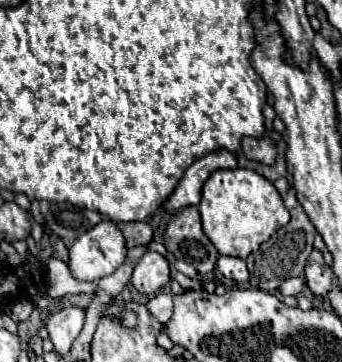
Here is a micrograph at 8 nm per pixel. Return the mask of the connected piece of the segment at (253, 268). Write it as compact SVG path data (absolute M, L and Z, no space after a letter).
M292 187L288 189L288 197L284 199L284 205L286 205L286 209L292 215L290 223L282 229L282 233L278 233L276 239L266 241L256 253L252 253L252 259L250 259L250 285L254 289L268 291L268 293L276 291L278 285L286 277L296 277L296 275L304 273L304 263L306 263L308 255L312 253L312 241L316 237L316 229L310 223L310 219L306 217L302 205L298 205L296 191Z

